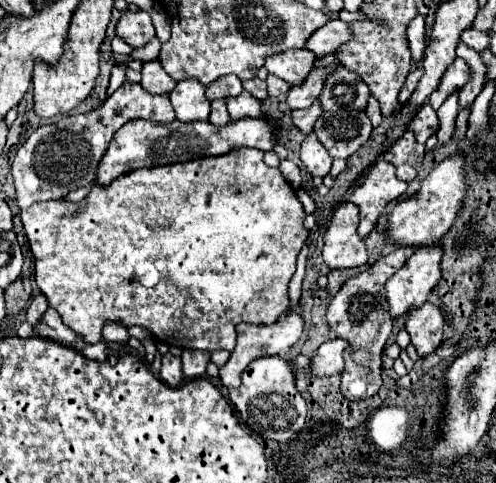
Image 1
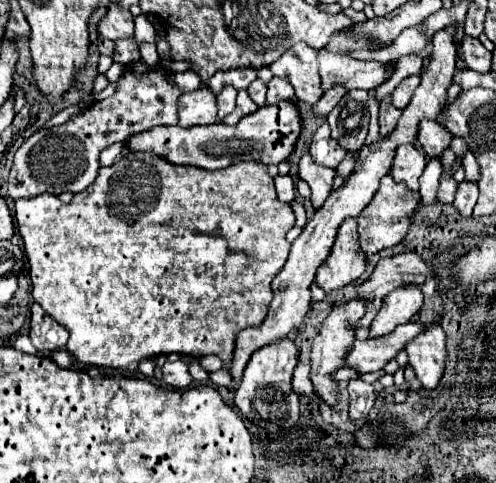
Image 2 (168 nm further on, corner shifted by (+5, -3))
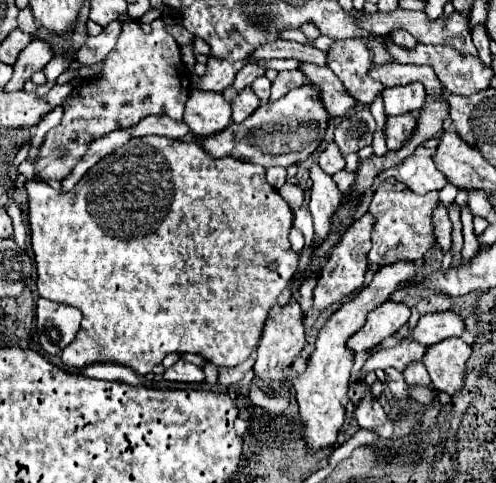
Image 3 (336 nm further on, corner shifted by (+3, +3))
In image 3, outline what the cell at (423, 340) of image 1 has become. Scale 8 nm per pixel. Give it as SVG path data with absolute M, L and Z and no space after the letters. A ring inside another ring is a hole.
M447 338L429 346L423 356L423 364L437 390L455 394L465 386L467 360L471 358L471 346L461 338Z

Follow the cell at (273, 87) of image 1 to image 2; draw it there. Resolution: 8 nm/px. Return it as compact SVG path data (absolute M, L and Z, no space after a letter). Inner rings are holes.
M277 76L271 78L267 88L269 88L267 90L267 104L277 104L281 100L293 100L295 98L295 92L293 92L291 84L281 80L281 78L277 78Z

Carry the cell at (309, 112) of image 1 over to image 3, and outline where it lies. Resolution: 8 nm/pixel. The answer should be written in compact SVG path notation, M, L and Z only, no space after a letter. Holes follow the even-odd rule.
M335 40L327 52L327 66L341 78L347 92L361 104L371 104L385 88L369 76L373 62L363 40Z

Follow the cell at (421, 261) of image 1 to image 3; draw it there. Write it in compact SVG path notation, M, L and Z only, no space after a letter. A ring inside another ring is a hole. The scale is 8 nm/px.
M389 300L387 304L379 306L377 310L373 310L367 316L365 326L359 332L355 332L355 336L351 336L351 340L347 340L347 348L353 354L375 348L385 338L393 336L409 320L409 314L411 314L411 310L405 304Z

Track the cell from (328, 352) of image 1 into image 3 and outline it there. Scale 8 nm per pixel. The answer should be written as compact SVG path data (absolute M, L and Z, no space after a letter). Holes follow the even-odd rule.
M447 310L421 316L417 328L409 332L409 336L425 346L431 346L451 336L463 336L463 332L465 332L465 320L459 314Z

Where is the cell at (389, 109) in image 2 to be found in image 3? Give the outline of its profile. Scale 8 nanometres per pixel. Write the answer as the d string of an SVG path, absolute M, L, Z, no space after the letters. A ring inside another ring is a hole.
M415 114L389 116L387 118L387 148L395 150L395 142L407 142L411 138L411 126L417 124Z

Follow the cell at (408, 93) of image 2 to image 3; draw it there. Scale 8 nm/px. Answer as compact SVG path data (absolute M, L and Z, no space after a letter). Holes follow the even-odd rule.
M419 82L407 86L393 86L383 90L383 104L385 116L399 116L407 112L417 112L425 104L425 88Z

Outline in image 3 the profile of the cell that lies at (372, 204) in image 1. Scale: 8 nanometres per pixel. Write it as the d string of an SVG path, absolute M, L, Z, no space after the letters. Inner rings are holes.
M387 178L383 184L379 184L369 206L369 212L377 218L377 224L373 230L373 248L367 256L369 264L381 268L403 258L423 260L423 256L435 246L433 210L437 206L439 206L437 192L419 196L411 192L405 184L399 184L399 180L395 178Z

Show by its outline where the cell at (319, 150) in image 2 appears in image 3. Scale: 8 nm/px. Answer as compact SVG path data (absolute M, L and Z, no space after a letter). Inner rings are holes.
M331 142L331 144L327 146L327 150L319 156L319 166L321 166L321 170L323 170L325 174L329 174L329 176L345 168L345 158L341 156L341 152L339 152L339 148L337 148L335 142Z

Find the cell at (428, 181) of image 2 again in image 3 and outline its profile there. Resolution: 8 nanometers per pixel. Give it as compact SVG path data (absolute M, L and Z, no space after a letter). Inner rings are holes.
M439 204L435 210L435 236L441 252L447 254L451 250L451 220L443 204Z

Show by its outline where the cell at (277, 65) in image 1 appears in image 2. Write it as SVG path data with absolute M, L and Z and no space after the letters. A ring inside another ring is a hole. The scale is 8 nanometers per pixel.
M303 42L297 44L297 48L289 48L277 62L269 66L269 70L273 76L291 82L297 100L315 104L323 96L317 72L317 50L305 46Z

